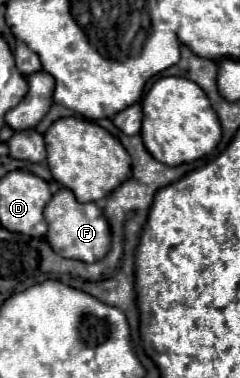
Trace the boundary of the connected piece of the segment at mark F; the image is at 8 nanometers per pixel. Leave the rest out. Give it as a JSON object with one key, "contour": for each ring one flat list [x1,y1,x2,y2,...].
{"contour":[[59,189,53,199,45,207,45,219,49,225,47,243,51,249,67,259,79,259,85,263,93,263,105,257,111,247,111,231,103,211,95,203,79,203,69,189]]}

